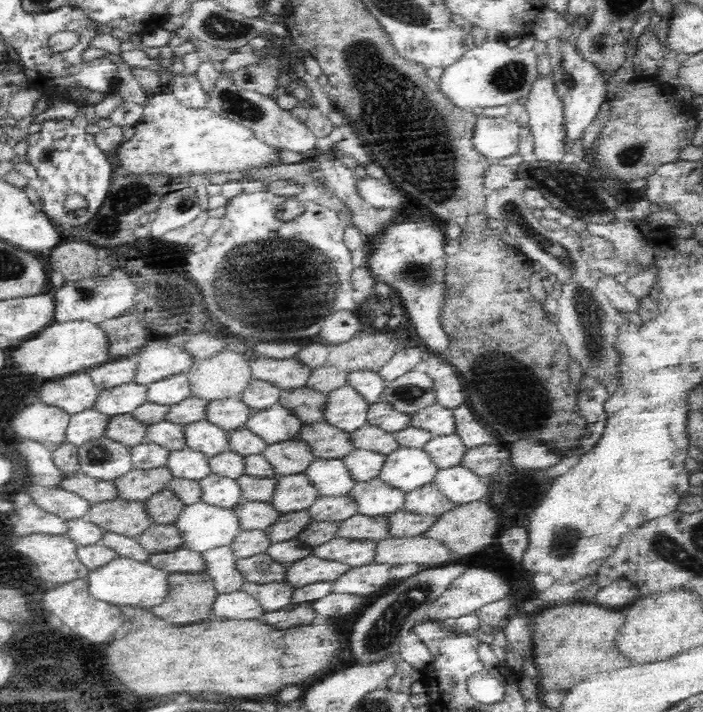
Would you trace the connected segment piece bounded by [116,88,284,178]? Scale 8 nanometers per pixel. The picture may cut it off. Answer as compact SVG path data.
M167 88L150 94L147 103L144 105L141 121L137 122L135 127L136 134L132 136L132 140L123 143L116 151L120 166L124 168L126 175L164 173L176 178L202 173L223 172L230 174L262 170L266 166L276 166L284 162L282 160L282 150L259 140L252 129L241 125L235 120L217 115L207 106L204 108L184 106L178 102L178 99Z

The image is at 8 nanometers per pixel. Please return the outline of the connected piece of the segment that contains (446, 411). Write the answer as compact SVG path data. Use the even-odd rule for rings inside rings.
M434 404L416 412L412 415L411 425L414 427L424 428L432 433L432 436L448 436L456 432L456 420L452 408Z

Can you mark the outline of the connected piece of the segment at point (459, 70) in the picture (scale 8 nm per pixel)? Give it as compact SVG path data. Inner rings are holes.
M487 30L486 42L468 50L456 64L444 69L440 76L442 93L456 106L465 109L496 108L509 106L522 96L527 96L538 73L537 54L532 46L536 39L533 34L522 37L522 42L516 47L508 46L505 38L496 30Z

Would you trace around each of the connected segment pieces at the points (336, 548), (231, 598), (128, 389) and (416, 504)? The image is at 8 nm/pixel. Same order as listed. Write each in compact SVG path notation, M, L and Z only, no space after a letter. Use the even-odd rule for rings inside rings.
M336 537L314 548L312 554L325 559L342 561L351 567L374 563L376 543L371 540L355 541Z
M242 590L219 593L217 601L214 602L212 616L219 619L255 621L266 612L267 610L262 607L262 603L257 598Z
M133 383L104 389L94 407L112 417L133 413L144 402L148 402L148 388L148 385Z
M434 483L422 486L406 496L404 509L421 514L440 516L454 508L454 501L446 497Z

